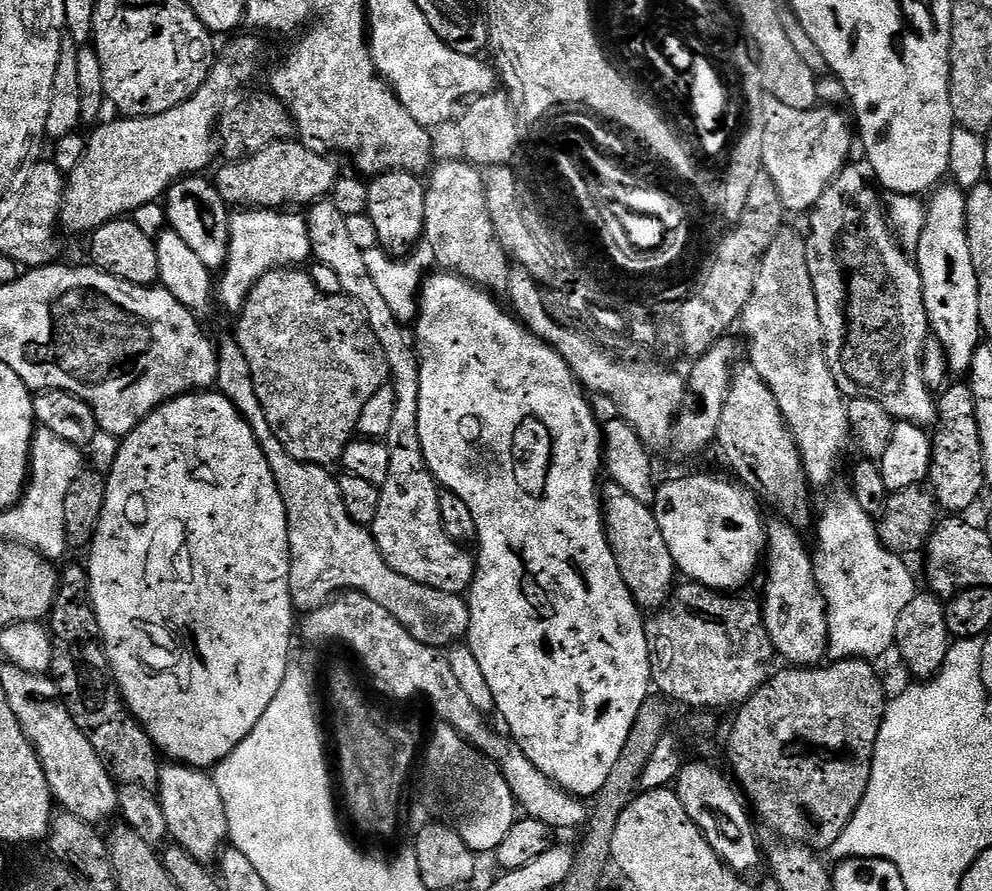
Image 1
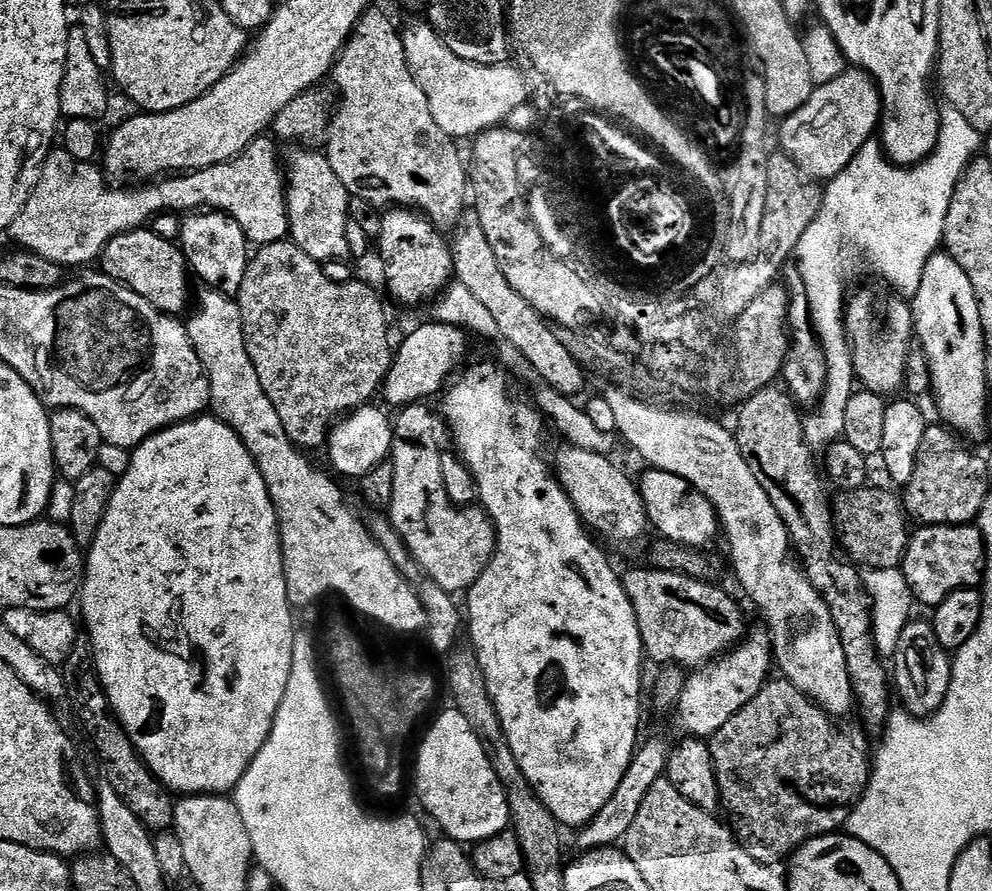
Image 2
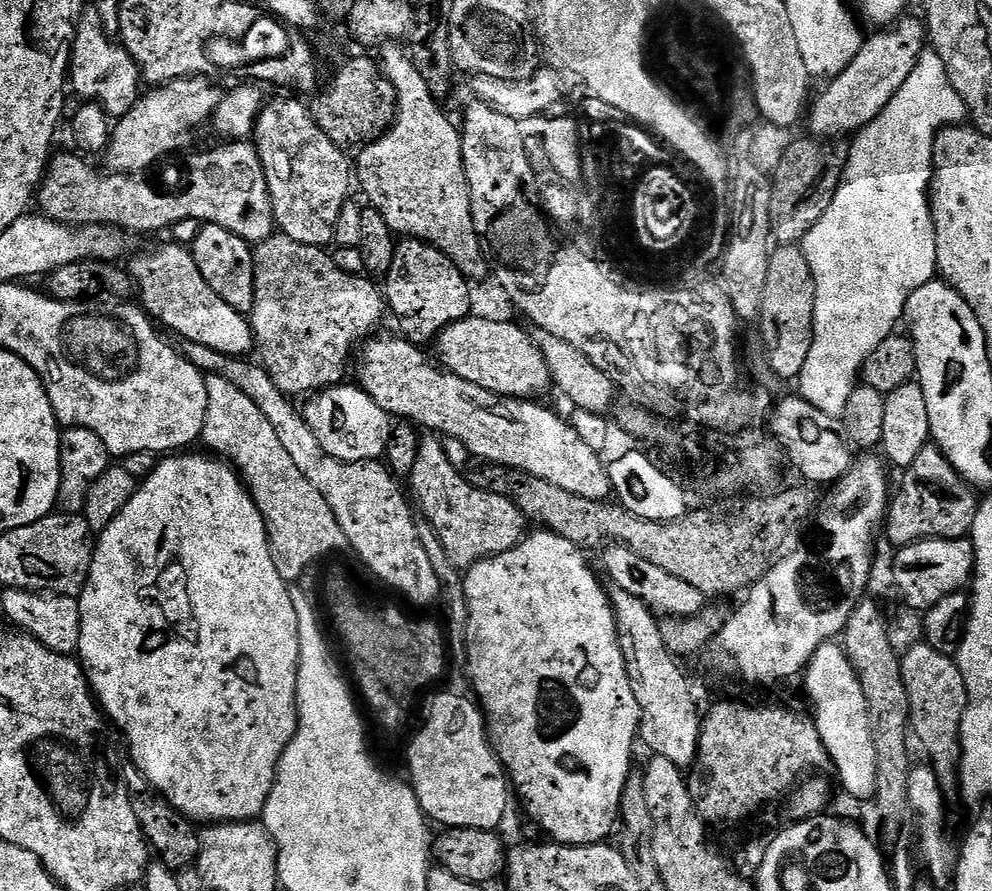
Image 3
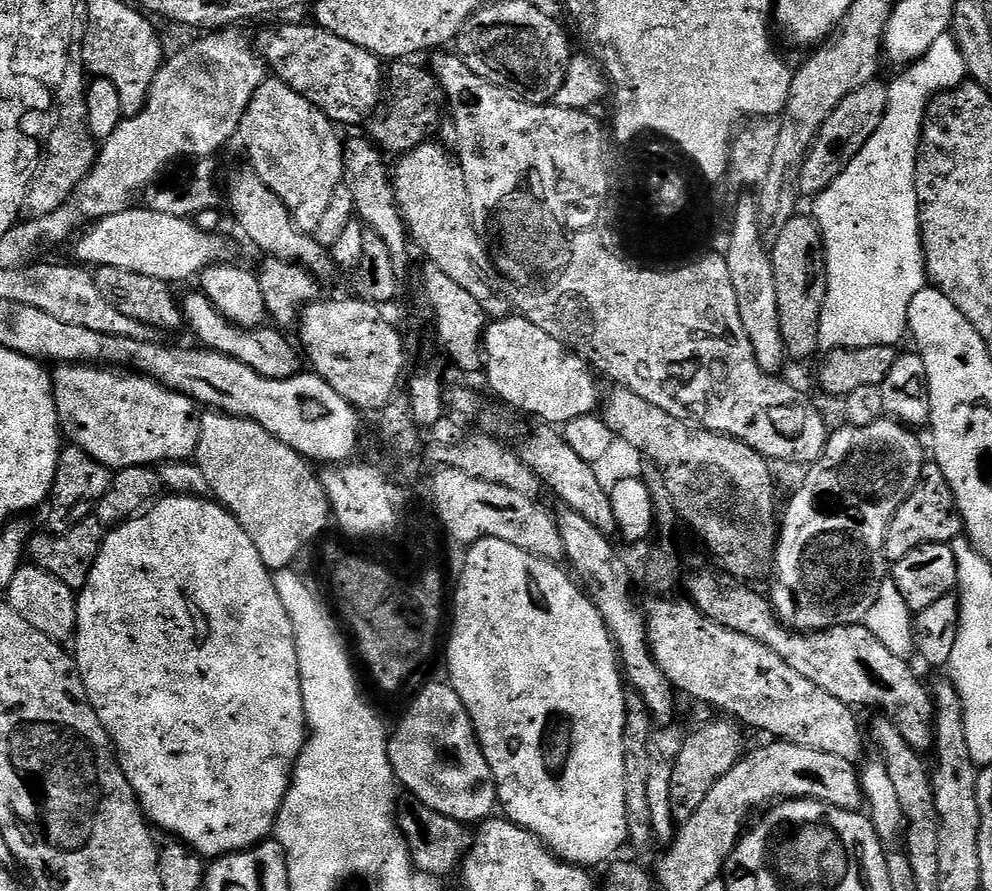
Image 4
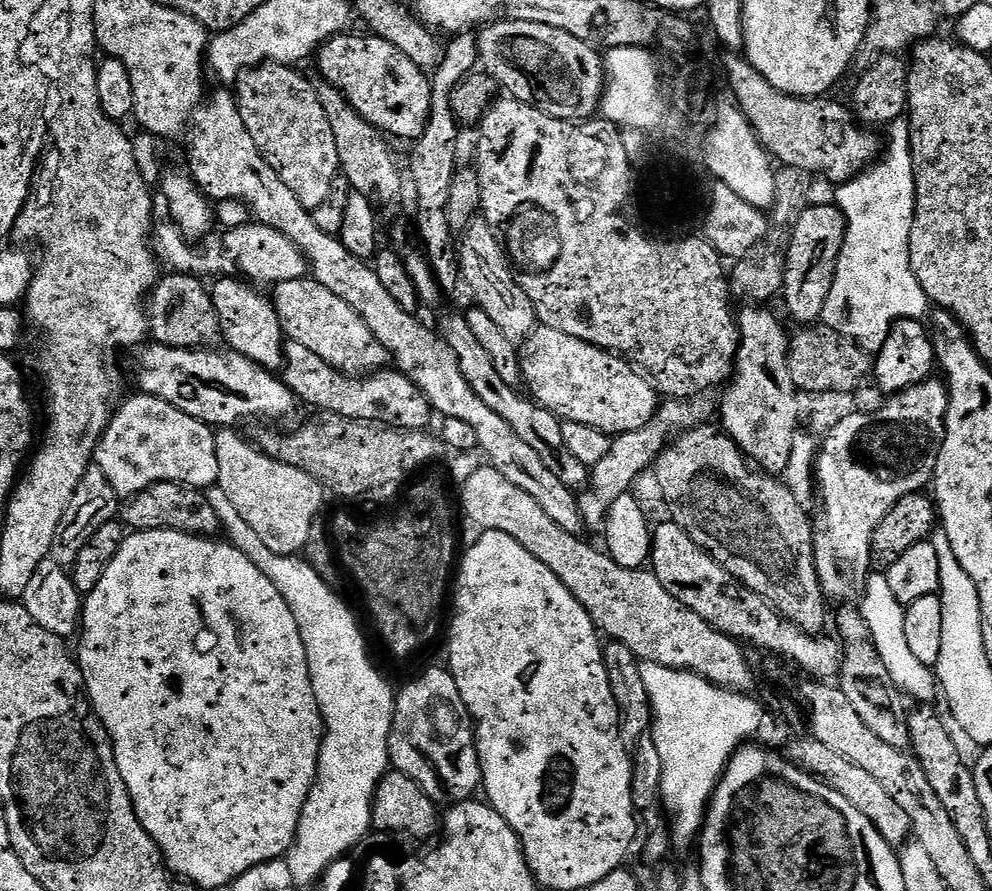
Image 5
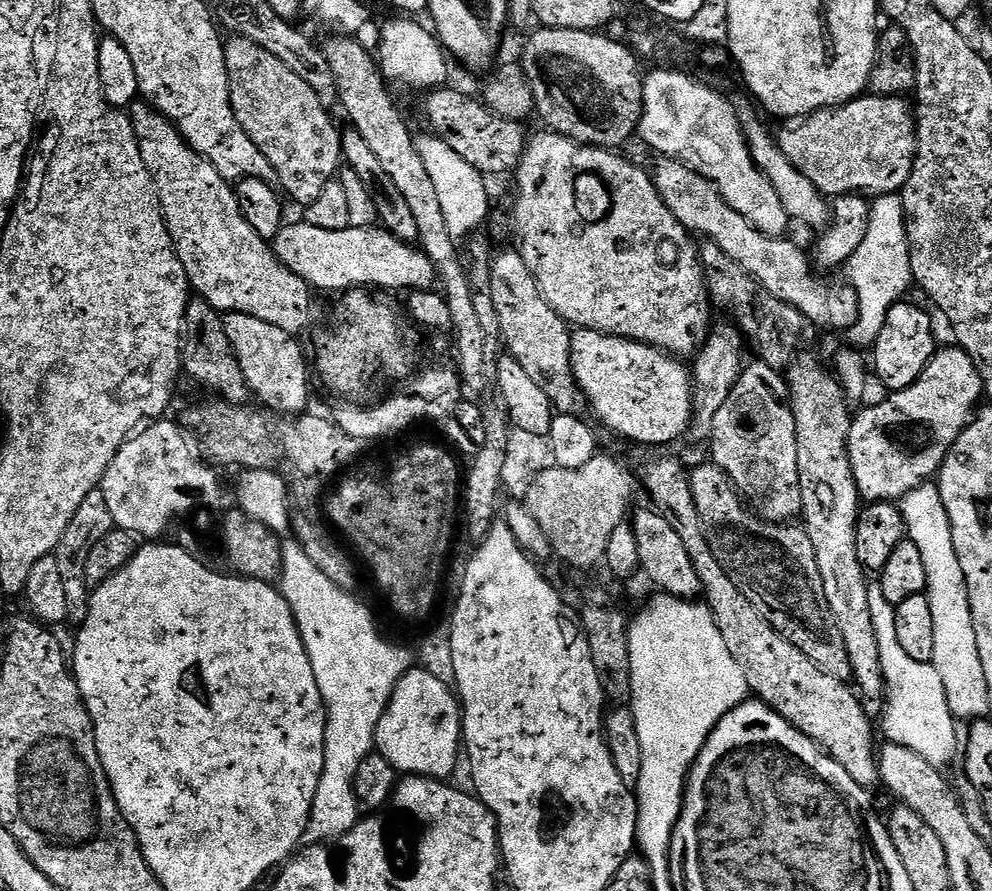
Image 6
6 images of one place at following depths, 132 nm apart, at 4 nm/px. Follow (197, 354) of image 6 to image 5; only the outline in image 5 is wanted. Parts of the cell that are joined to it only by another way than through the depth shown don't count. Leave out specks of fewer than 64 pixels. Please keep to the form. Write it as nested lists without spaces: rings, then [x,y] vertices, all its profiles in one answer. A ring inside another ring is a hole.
[[[187,274],[164,275],[157,279],[146,297],[146,319],[151,339],[171,348],[215,349],[222,340],[220,323],[214,310],[212,293],[205,281],[201,277]]]

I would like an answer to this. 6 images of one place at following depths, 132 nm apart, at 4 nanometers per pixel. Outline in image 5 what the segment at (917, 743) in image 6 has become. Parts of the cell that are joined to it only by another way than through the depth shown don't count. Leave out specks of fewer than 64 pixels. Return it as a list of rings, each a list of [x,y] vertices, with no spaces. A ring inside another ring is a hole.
[[[874,572],[869,575],[867,588],[860,600],[860,609],[867,620],[867,625],[870,626],[871,638],[879,652],[879,657],[882,658],[886,670],[890,671],[890,676],[901,692],[909,699],[916,699],[916,702],[931,703],[931,699],[938,694],[938,681],[933,669],[922,665],[922,662],[918,661],[918,658],[911,653],[910,646],[907,645],[905,605],[900,604],[898,598],[891,592],[885,573]]]

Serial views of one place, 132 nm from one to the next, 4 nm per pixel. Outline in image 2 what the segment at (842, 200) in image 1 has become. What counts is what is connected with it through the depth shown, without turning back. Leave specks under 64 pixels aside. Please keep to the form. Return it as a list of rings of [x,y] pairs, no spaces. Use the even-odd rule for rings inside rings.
[[[879,287],[860,288],[857,292],[855,289],[847,297],[844,329],[848,332],[848,345],[852,347],[852,365],[859,387],[865,392],[892,398],[904,388],[906,362],[914,347],[912,306],[891,288]]]

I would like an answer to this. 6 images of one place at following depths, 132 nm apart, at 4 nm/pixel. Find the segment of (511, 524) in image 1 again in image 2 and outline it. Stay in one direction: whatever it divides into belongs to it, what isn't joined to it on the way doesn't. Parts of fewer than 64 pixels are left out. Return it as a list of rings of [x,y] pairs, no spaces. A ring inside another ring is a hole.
[[[499,363],[476,364],[469,372],[463,372],[459,373],[455,383],[443,393],[442,420],[443,423],[444,420],[448,423],[448,428],[452,431],[452,440],[456,443],[454,445],[456,455],[464,461],[468,473],[474,478],[479,507],[488,513],[488,517],[492,519],[492,524],[496,527],[496,552],[492,555],[492,561],[466,593],[466,599],[468,599],[466,632],[467,635],[468,632],[472,635],[471,648],[477,654],[482,674],[485,675],[486,686],[489,688],[490,698],[498,710],[502,730],[506,734],[506,742],[510,742],[510,750],[514,750],[514,758],[518,758],[518,766],[522,766],[522,774],[526,774],[530,786],[536,788],[538,798],[546,802],[550,814],[554,814],[558,823],[565,829],[579,830],[596,817],[598,810],[602,810],[602,806],[606,806],[610,798],[614,798],[614,790],[618,790],[618,782],[622,782],[638,747],[636,735],[640,732],[640,671],[643,670],[644,664],[646,665],[644,643],[638,630],[638,618],[634,614],[634,606],[624,589],[623,579],[618,572],[616,576],[607,554],[599,548],[601,545],[594,539],[593,533],[585,528],[578,510],[570,502],[566,490],[556,479],[553,465],[549,461],[547,464],[543,454],[540,453],[544,448],[544,424],[546,425],[541,409],[536,406],[531,408],[530,405],[515,400],[508,393],[507,374],[509,373]]]

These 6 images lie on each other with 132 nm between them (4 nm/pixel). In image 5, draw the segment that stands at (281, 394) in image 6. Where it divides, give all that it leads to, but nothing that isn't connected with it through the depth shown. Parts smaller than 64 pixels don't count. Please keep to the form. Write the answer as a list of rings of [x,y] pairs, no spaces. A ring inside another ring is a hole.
[[[220,278],[211,285],[214,310],[218,314],[223,343],[231,351],[253,360],[260,368],[280,370],[284,366],[286,337],[271,299],[264,296],[251,283],[240,278]]]

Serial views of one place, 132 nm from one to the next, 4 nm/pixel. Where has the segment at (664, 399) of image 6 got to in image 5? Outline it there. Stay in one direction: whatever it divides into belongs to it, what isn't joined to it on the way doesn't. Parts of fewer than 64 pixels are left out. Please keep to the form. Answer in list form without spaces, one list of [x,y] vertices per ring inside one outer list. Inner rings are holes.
[[[537,327],[527,341],[522,365],[524,384],[529,388],[527,391],[531,399],[535,400],[539,407],[550,410],[560,417],[561,421],[582,422],[582,426],[594,426],[617,437],[623,432],[642,430],[642,426],[646,426],[656,417],[658,393],[647,375],[637,371],[625,357],[614,352],[606,352],[590,342],[582,342],[570,334],[562,334],[562,330]]]

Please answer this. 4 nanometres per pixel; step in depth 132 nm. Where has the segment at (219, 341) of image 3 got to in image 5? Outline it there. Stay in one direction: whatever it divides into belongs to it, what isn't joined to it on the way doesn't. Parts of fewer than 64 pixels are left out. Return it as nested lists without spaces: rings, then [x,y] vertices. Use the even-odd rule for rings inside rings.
[[[288,340],[284,346],[284,385],[293,392],[301,405],[309,404],[320,412],[333,412],[346,418],[367,420],[389,428],[405,428],[411,432],[427,429],[428,419],[434,416],[428,399],[418,386],[399,370],[381,370],[366,376],[347,376],[341,369],[318,358],[307,346]]]

